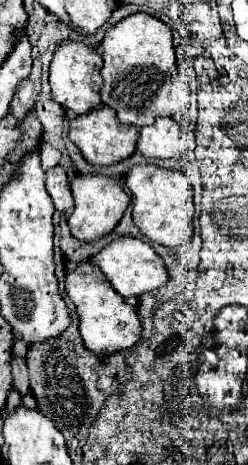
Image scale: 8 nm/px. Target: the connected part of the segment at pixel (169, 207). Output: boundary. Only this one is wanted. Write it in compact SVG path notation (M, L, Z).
M149 163L133 165L125 175L125 187L133 197L133 221L151 241L179 247L193 237L193 185L185 173Z

